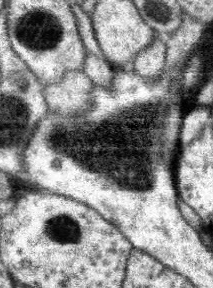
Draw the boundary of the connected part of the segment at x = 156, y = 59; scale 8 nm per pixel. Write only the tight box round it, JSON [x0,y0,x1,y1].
[135,34,166,80]

